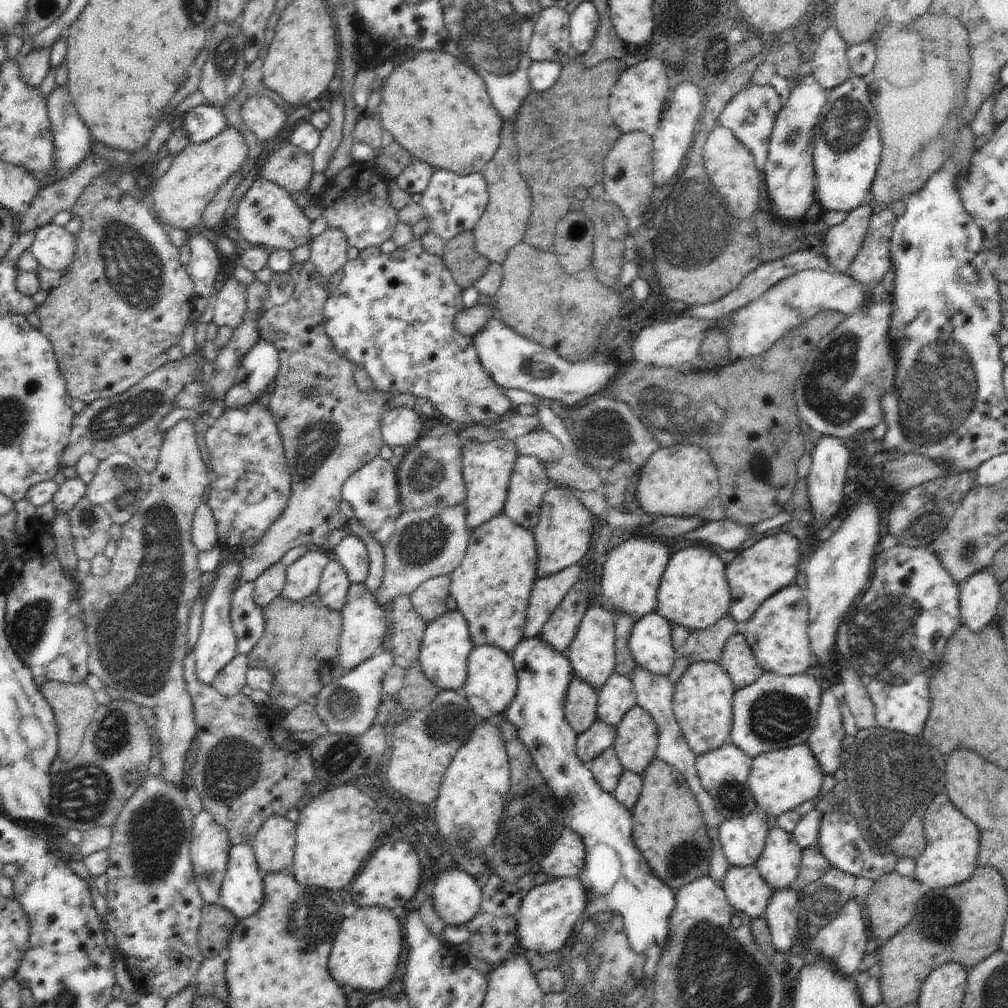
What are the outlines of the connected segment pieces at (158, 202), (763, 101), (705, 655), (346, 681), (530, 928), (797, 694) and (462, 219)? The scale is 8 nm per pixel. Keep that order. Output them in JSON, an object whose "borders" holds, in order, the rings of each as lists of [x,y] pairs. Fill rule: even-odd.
{"borders":[[[[228,125],[218,136],[206,142],[189,142],[186,148],[173,158],[166,174],[151,181],[151,210],[155,219],[165,228],[170,226],[186,232],[201,224],[202,216],[220,186],[244,166],[248,155],[248,144],[235,126]]],[[[750,83],[728,102],[717,121],[718,125],[728,128],[735,135],[735,138],[754,156],[760,174],[762,174],[767,160],[771,133],[780,110],[783,108],[780,104],[779,95],[772,86],[759,86]]],[[[729,613],[724,614],[711,628],[692,631],[684,646],[678,650],[678,655],[688,658],[690,664],[699,661],[718,663],[726,642],[734,634],[738,634],[738,624]]],[[[380,649],[371,658],[356,666],[352,671],[337,672],[335,678],[328,686],[324,686],[318,694],[316,712],[318,716],[328,724],[331,734],[354,734],[361,736],[372,728],[374,718],[378,712],[378,706],[385,701],[382,696],[382,682],[384,674],[395,665],[394,656],[390,649]]],[[[565,877],[536,885],[524,898],[517,915],[517,935],[519,943],[526,951],[534,950],[538,954],[546,955],[561,950],[568,942],[568,938],[576,931],[581,923],[581,916],[587,908],[587,891],[578,877]]],[[[765,671],[753,684],[735,692],[728,742],[752,759],[764,752],[807,743],[816,727],[823,690],[821,682],[808,673],[780,675]]],[[[436,169],[419,203],[430,221],[429,231],[446,242],[458,234],[473,231],[489,202],[487,189],[482,171],[470,175],[458,175],[448,170]]]]}

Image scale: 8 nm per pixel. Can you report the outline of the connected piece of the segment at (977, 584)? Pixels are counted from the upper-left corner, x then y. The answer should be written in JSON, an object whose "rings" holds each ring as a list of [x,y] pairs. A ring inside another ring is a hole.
{"rings":[[[991,568],[978,570],[972,574],[960,590],[960,621],[972,632],[980,632],[989,626],[997,614],[997,606],[1002,598],[1000,584]]]}

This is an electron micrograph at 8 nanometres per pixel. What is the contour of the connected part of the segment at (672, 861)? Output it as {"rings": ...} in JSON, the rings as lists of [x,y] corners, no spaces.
{"rings":[[[654,758],[642,778],[642,791],[631,811],[631,838],[636,849],[648,860],[653,874],[676,894],[684,886],[710,874],[712,840],[708,838],[708,826],[702,818],[696,794],[676,773],[674,766]]]}

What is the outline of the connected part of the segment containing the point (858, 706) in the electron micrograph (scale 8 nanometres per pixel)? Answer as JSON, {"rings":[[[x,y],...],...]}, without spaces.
{"rings":[[[844,670],[840,682],[844,685],[844,702],[854,716],[856,727],[859,730],[870,729],[875,724],[875,708],[869,698],[866,688],[856,675],[856,670]]]}

